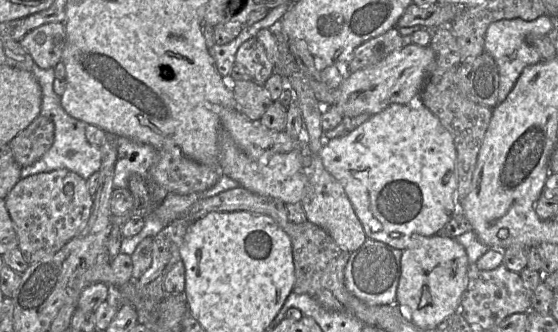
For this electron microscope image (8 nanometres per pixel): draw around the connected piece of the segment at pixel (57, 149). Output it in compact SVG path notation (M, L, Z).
M34 63L32 73L36 77L42 89L40 115L49 118L54 123L54 141L50 149L38 161L21 169L20 177L25 178L38 173L67 169L87 180L93 173L100 169L100 147L91 145L86 140L85 127L87 124L73 118L63 109L61 105L61 97L53 90L53 81L55 78L54 70L52 68L40 68Z

